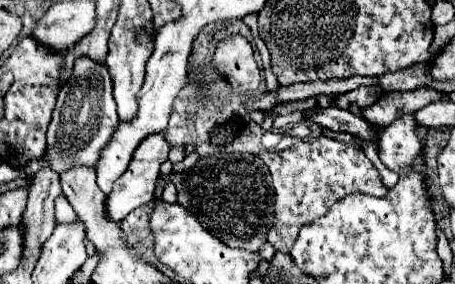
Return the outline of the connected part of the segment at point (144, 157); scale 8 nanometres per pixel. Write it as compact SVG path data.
M163 132L159 134L149 134L147 138L143 138L143 142L137 146L129 168L125 170L125 174L115 182L113 192L107 196L107 214L111 214L111 218L115 220L123 220L131 210L135 210L141 204L147 204L149 200L153 200L153 192L155 192L155 180L159 176L159 168L161 164L167 160L167 154L171 150L171 144L167 140L167 136Z

